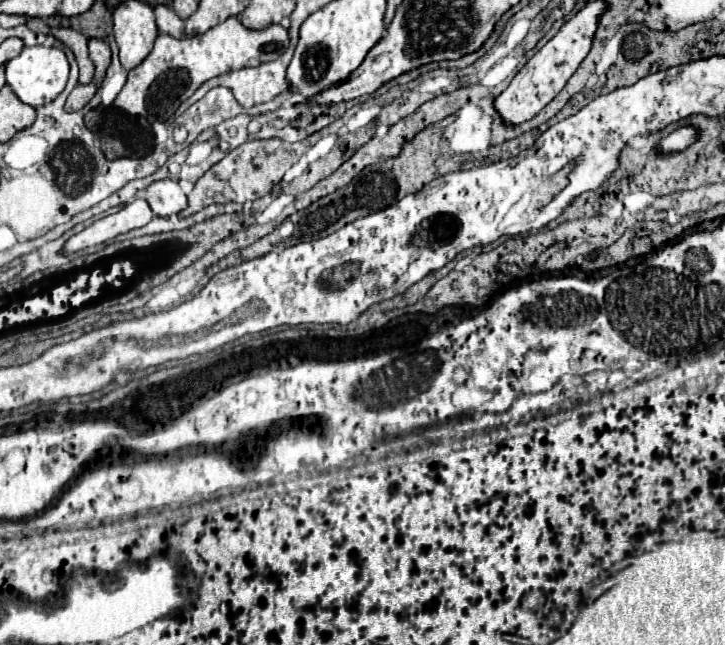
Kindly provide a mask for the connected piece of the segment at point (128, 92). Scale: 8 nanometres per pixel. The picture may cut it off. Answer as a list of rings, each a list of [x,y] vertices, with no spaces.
[[[235,16],[193,38],[177,40],[159,34],[151,54],[129,72],[123,90],[115,98],[115,106],[133,116],[143,116],[149,122],[165,122],[173,116],[175,108],[209,78],[227,74],[229,70],[277,60],[287,50],[287,44],[289,36],[281,24],[271,24],[263,30],[249,30]]]

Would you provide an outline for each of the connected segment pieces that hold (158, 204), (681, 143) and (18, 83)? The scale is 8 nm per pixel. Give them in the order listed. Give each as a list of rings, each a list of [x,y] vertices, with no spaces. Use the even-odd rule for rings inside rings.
[[[157,180],[145,190],[145,200],[157,216],[171,216],[187,208],[187,196],[183,194],[179,182]]]
[[[689,124],[689,126],[681,126],[677,130],[673,130],[669,136],[661,138],[661,142],[657,144],[657,152],[659,154],[679,154],[683,150],[687,150],[691,144],[695,144],[699,138],[699,132]]]
[[[47,46],[23,48],[21,54],[9,60],[5,66],[7,84],[23,104],[29,104],[33,108],[55,100],[63,92],[67,84],[67,76],[69,76],[69,62],[65,58],[65,52],[59,48],[47,48]]]

